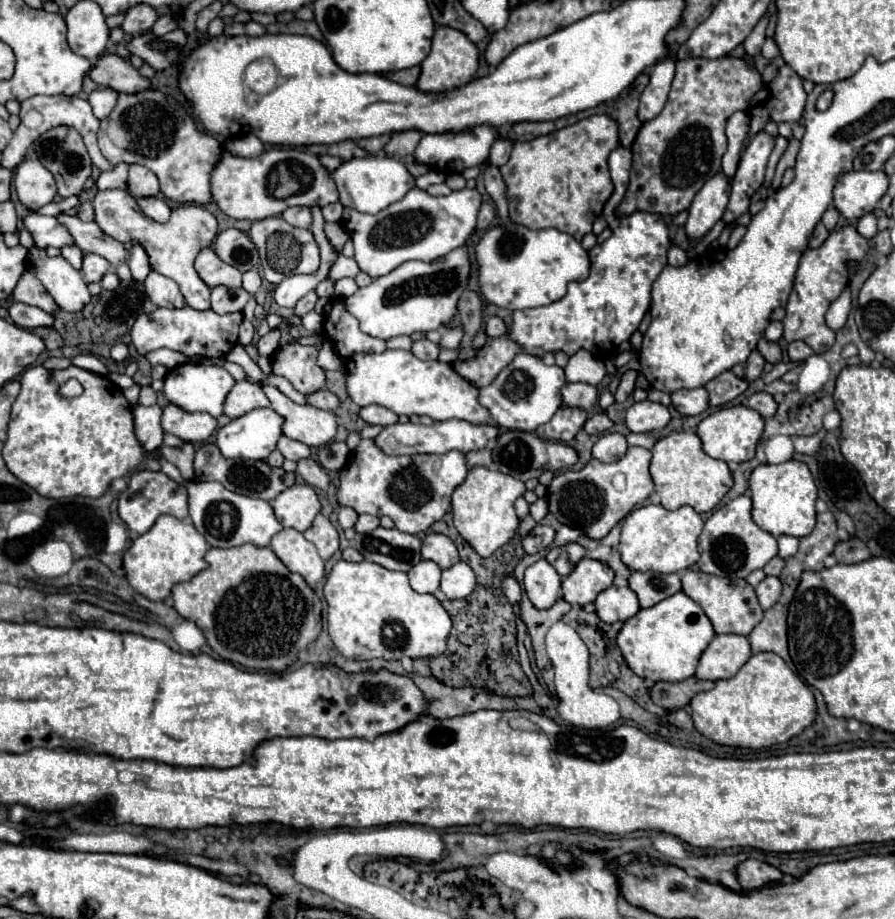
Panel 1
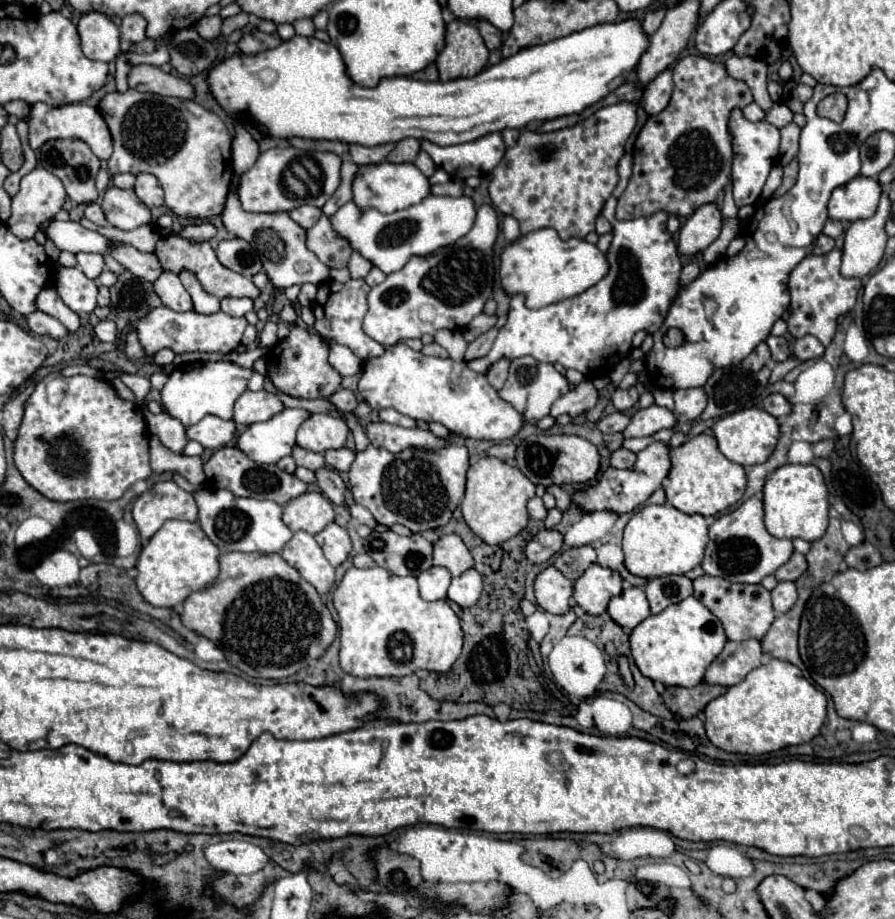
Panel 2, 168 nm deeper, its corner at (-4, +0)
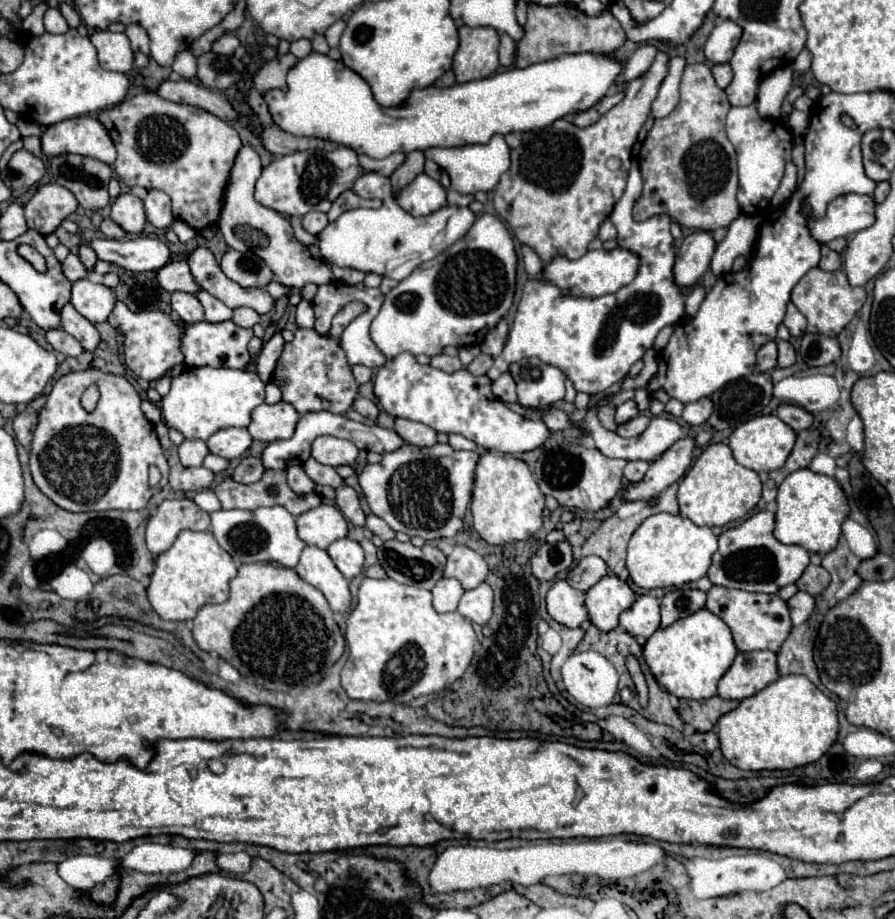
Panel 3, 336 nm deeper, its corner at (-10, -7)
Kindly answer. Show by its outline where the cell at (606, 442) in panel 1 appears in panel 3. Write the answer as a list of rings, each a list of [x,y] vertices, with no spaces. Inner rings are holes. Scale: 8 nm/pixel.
[[[641,460],[639,462],[627,462],[627,466],[625,466],[625,478],[629,482],[639,482],[645,476],[647,468],[649,468],[649,462],[641,462]]]

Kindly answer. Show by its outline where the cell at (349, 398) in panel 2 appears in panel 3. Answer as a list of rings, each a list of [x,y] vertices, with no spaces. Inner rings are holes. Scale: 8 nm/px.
[[[357,396],[353,408],[355,408],[359,414],[363,414],[363,416],[367,416],[367,418],[371,418],[371,420],[377,420],[377,416],[379,416],[377,404],[371,402],[371,400],[367,400],[367,398],[363,398],[363,396]]]

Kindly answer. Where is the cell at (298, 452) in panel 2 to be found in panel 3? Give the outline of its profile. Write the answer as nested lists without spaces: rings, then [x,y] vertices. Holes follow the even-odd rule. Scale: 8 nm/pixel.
[[[309,458],[307,464],[303,464],[307,476],[315,482],[315,484],[327,484],[331,488],[341,488],[345,486],[345,480],[335,472],[335,468],[319,464],[315,458]]]

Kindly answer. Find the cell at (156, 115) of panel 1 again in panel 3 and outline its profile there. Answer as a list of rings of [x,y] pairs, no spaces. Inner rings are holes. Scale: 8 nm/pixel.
[[[141,92],[121,104],[99,112],[99,122],[119,146],[115,172],[127,186],[163,190],[173,202],[173,216],[195,230],[219,218],[223,188],[241,148],[237,130],[207,110],[163,100],[155,92]]]

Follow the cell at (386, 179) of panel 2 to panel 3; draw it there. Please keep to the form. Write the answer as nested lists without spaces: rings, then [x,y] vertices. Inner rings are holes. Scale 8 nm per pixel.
[[[419,174],[403,192],[395,194],[399,206],[413,216],[429,216],[447,206],[447,190],[427,174]]]

